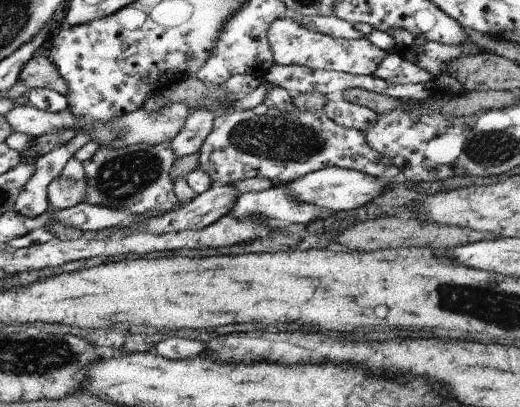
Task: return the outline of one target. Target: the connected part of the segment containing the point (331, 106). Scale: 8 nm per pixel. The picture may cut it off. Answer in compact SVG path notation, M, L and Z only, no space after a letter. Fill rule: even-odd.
M329 100L323 111L327 116L330 116L331 121L347 129L357 129L357 131L362 132L367 131L367 127L377 121L377 113L375 111L345 100Z

